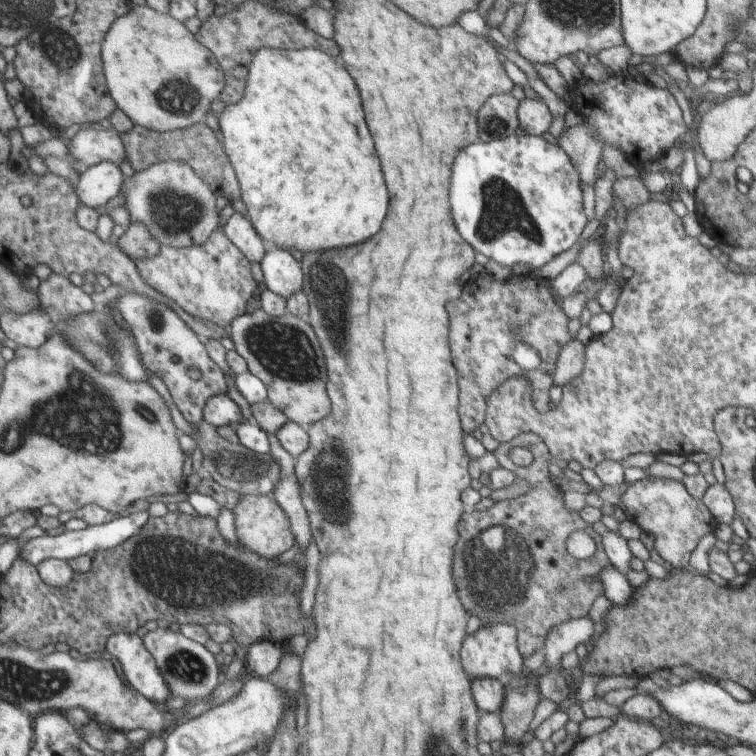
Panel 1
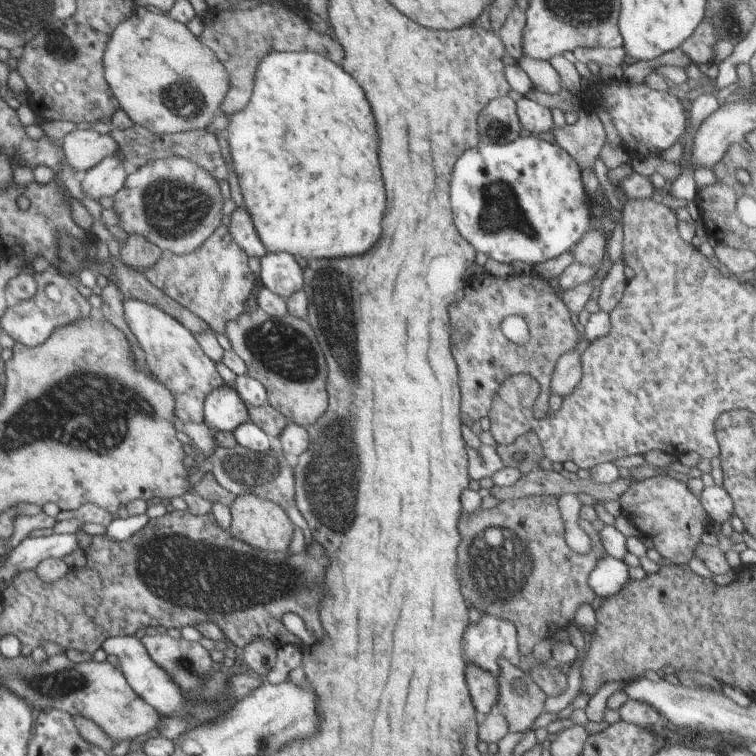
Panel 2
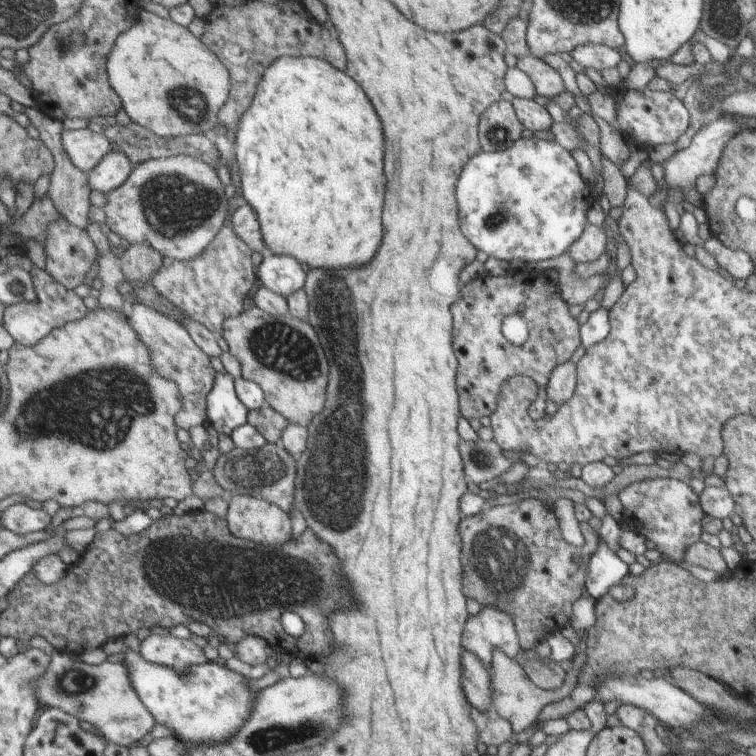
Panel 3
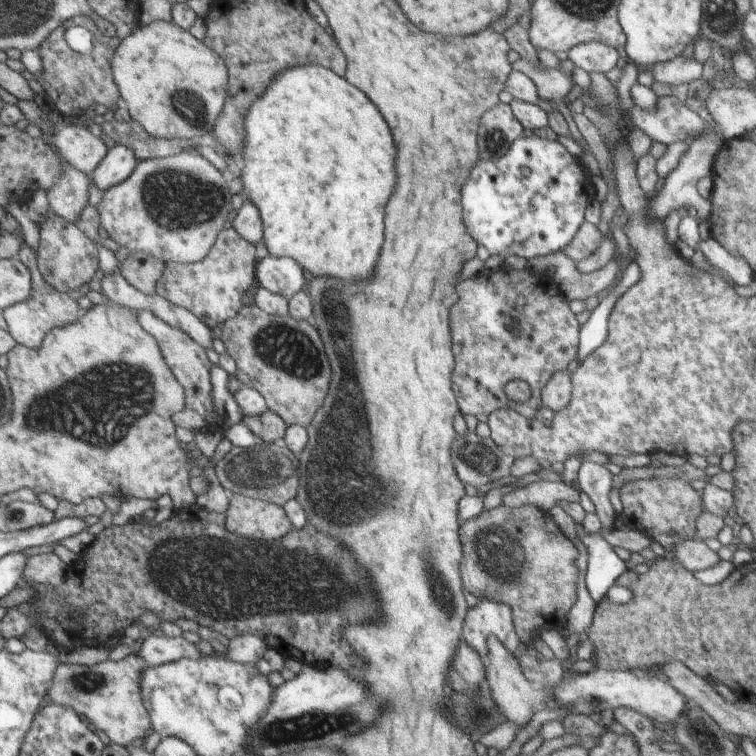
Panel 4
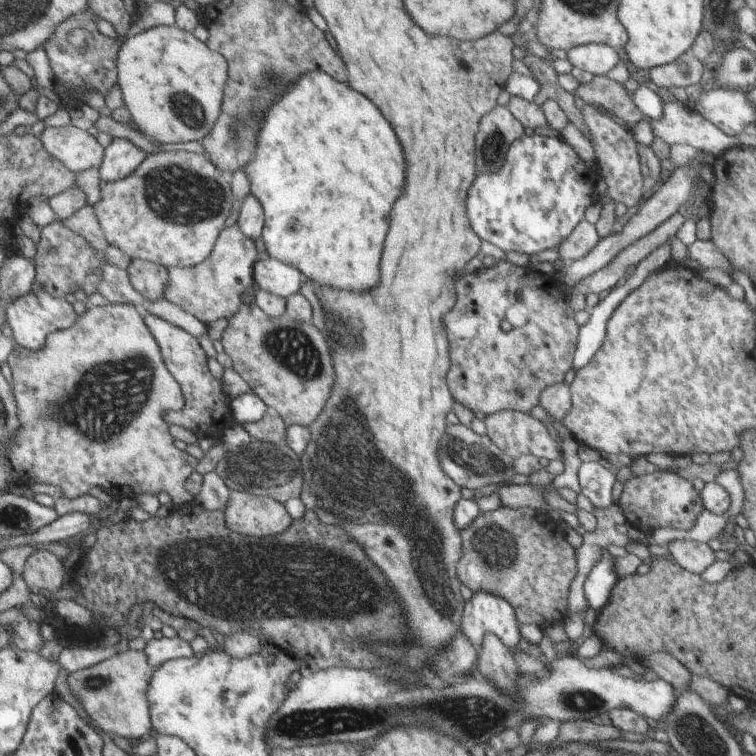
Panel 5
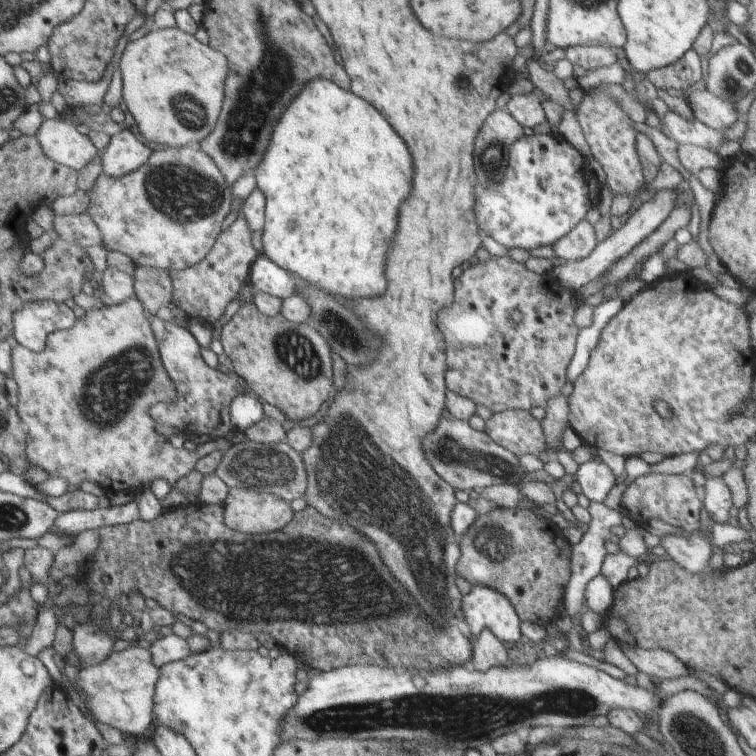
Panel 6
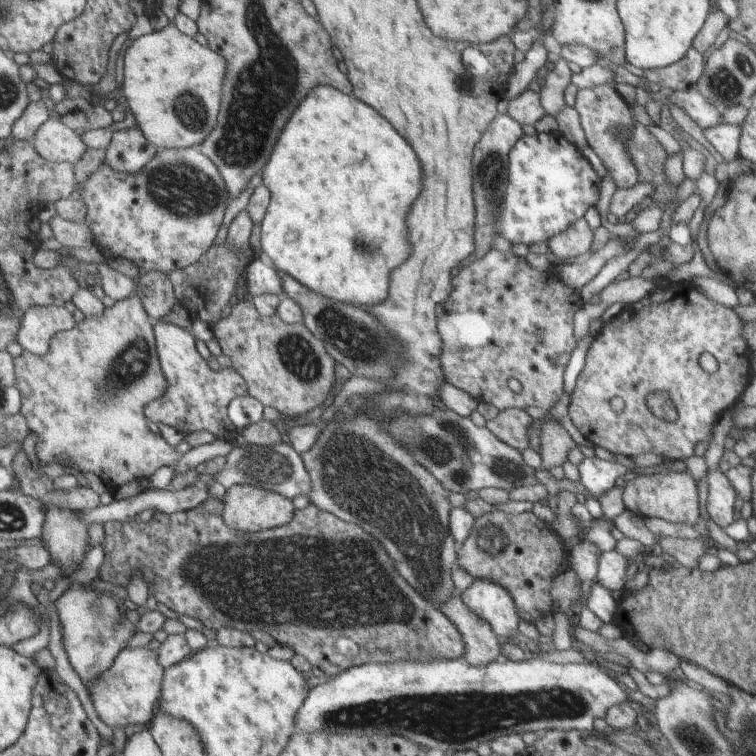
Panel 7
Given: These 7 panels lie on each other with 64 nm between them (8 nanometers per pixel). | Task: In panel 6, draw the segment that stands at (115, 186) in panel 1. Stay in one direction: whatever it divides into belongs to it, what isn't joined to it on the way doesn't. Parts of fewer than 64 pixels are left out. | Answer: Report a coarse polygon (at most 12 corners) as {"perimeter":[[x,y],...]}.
{"perimeter":[[128,128],[103,151],[106,176],[124,176],[153,151]]}

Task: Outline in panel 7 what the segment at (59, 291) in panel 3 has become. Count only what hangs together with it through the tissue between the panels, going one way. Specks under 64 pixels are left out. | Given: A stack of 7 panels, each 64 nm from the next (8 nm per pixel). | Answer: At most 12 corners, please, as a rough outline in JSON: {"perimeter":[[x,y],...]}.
{"perimeter":[[32,306],[17,342],[32,354],[76,326],[66,307]]}

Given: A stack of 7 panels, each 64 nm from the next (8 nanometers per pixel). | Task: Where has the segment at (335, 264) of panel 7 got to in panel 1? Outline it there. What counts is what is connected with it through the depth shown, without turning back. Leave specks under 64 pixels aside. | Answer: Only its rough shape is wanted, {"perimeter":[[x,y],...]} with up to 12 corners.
{"perimeter":[[260,48],[218,116],[261,240],[374,236],[388,210],[358,88]]}

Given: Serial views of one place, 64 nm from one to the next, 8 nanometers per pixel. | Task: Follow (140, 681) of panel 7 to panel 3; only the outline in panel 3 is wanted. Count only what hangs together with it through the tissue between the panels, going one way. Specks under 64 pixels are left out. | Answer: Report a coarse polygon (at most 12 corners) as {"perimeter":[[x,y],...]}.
{"perimeter":[[61,650],[35,680],[41,707],[92,724],[108,743],[148,739],[157,723],[125,665]]}

